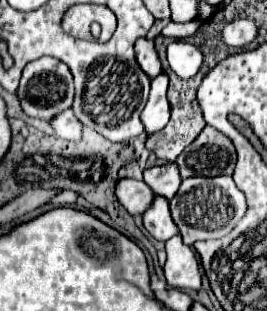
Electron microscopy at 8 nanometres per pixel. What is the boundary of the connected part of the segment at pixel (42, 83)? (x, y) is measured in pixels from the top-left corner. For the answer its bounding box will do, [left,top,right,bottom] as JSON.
[18,57,74,121]

